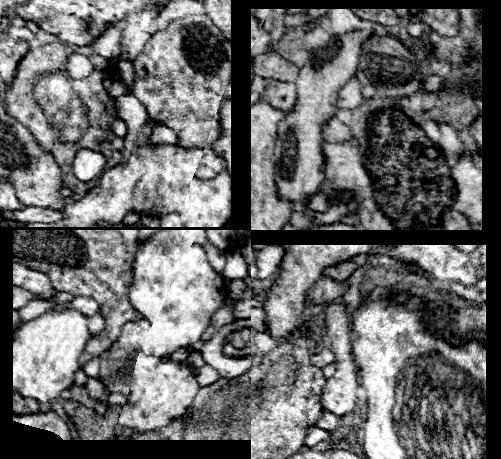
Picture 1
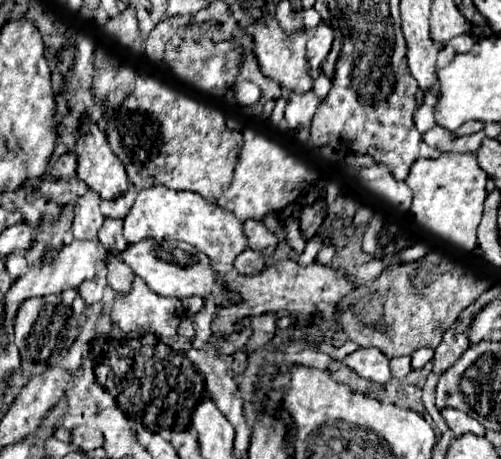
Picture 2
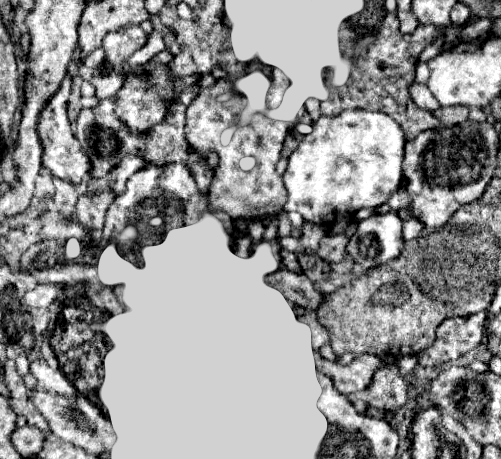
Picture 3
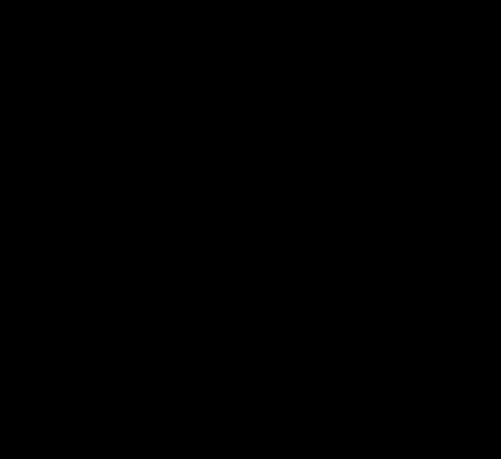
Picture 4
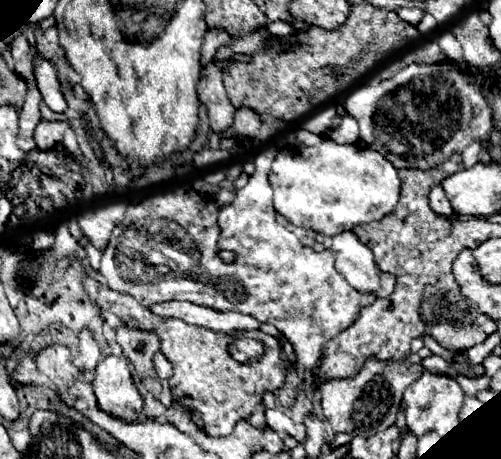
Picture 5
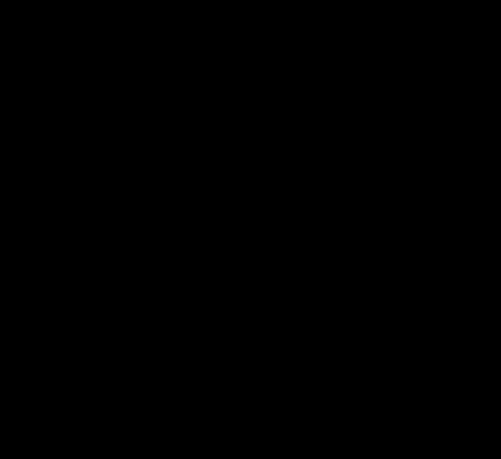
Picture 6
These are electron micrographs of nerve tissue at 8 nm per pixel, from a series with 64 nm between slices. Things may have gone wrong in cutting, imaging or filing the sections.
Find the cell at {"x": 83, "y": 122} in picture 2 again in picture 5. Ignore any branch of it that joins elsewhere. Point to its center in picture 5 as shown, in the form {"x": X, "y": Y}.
{"x": 112, "y": 381}

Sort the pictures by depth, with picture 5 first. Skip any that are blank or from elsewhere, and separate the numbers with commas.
5, 3, 1, 2

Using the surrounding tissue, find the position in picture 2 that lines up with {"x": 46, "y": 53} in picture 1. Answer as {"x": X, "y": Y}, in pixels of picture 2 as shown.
{"x": 160, "y": 38}

